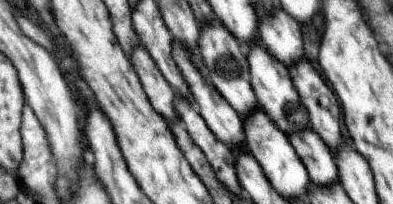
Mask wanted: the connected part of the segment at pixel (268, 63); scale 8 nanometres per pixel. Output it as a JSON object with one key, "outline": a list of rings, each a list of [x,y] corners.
{"outline":[[[259,39],[248,44],[246,59],[250,72],[250,85],[261,110],[289,136],[290,132],[309,126],[308,114],[292,85],[288,70],[265,47]]]}

